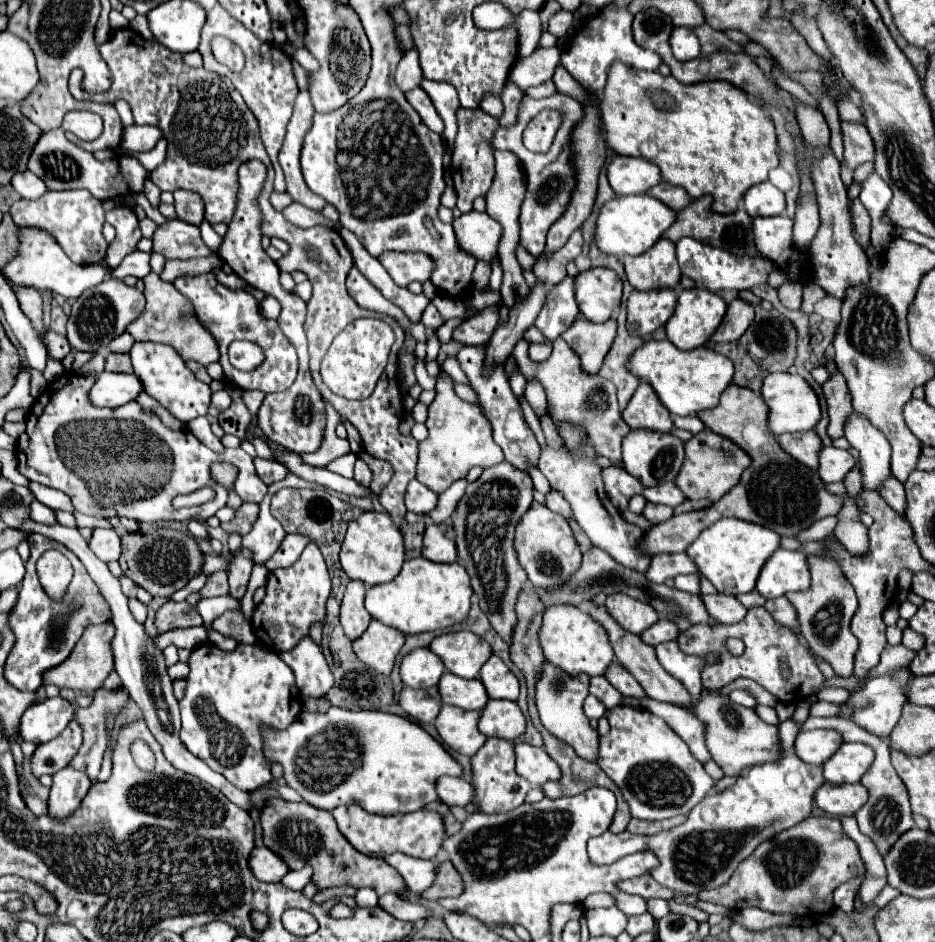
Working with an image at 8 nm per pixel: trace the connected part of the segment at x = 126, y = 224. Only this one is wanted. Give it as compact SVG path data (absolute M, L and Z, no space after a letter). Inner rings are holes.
M123 204L105 214L107 222L117 230L115 240L107 248L105 262L109 268L117 268L121 260L137 250L137 242L141 240L141 230L139 230L139 220L133 212L131 206Z

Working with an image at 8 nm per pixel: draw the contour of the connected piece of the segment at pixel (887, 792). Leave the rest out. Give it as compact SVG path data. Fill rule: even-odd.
M809 716L809 718L805 720L805 724L803 724L801 730L813 730L813 728L833 728L833 730L837 730L837 732L843 736L843 740L847 740L847 742L859 740L859 742L869 744L869 746L875 750L875 760L873 760L869 772L867 772L867 774L863 776L863 780L861 780L861 784L869 790L869 800L867 800L867 804L863 804L863 806L857 810L855 818L857 818L857 822L859 822L861 832L867 834L867 836L871 836L871 840L875 840L879 852L885 854L885 852L891 848L891 844L895 844L895 840L897 840L903 832L907 832L909 828L915 826L915 822L913 822L913 818L911 818L907 788L905 788L903 780L899 780L899 776L897 776L897 772L895 772L895 768L893 768L893 764L891 764L889 744L887 744L885 740L879 740L879 738L871 736L869 732L863 732L863 728L859 728L857 724L853 724L851 718L843 718L843 716L833 716L833 718L815 718L815 716Z

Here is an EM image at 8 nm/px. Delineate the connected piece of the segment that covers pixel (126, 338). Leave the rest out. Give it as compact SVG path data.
M123 332L122 335L117 336L117 338L109 344L109 348L111 348L111 352L129 352L134 343L135 340L131 334Z

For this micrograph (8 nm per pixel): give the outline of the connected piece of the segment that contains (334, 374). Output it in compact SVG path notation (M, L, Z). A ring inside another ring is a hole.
M355 320L353 328L345 328L331 344L331 350L325 354L321 363L322 379L333 392L349 400L363 400L371 396L377 380L383 374L389 358L389 348L393 344L393 332L379 320ZM357 352L357 356L351 356ZM361 354L361 356L359 356Z

